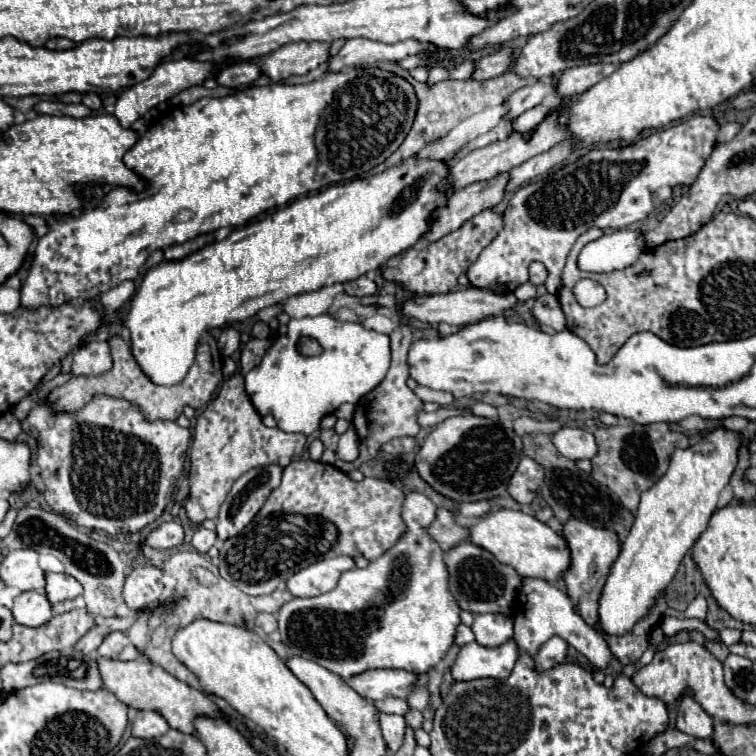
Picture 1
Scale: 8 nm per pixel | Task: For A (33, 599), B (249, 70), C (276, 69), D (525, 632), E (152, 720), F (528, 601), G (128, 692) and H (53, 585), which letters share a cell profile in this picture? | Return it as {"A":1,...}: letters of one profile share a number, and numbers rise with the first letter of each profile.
{"A":1,"B":2,"C":3,"D":4,"E":5,"F":4,"G":6,"H":7}

